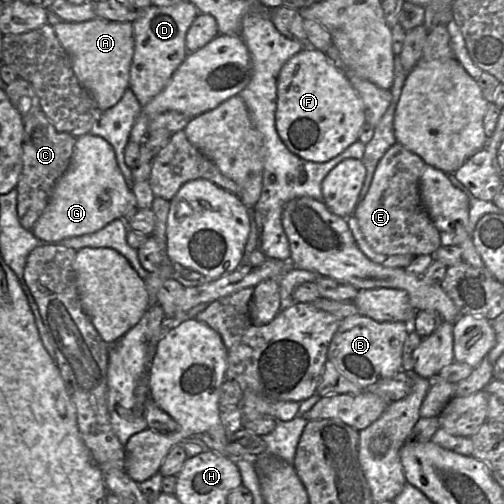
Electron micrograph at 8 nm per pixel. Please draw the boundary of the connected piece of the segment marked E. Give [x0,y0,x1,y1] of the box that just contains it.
[353,142,441,256]

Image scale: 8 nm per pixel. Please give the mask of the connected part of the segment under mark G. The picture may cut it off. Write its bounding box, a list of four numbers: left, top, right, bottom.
[31,133,135,244]

